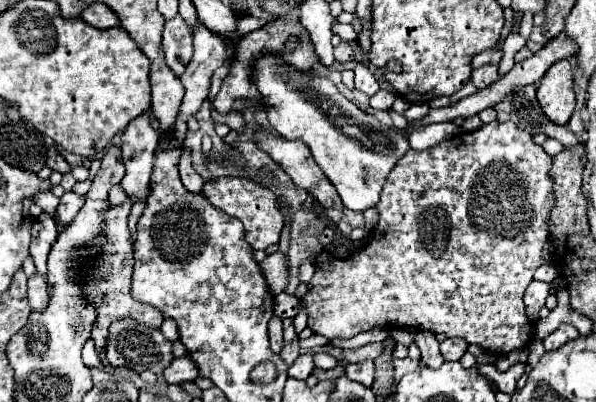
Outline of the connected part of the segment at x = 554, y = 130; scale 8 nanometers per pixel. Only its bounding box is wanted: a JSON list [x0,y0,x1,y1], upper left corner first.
[495,85,579,149]

